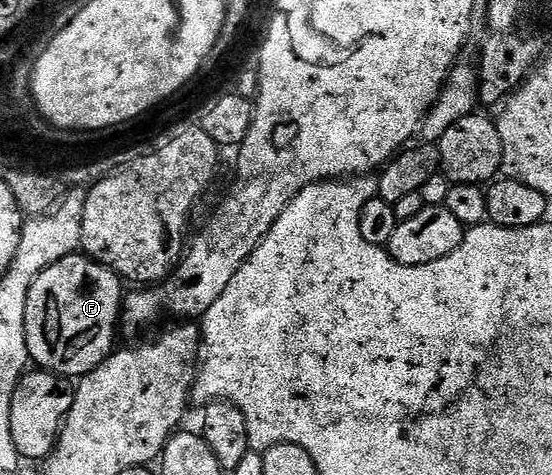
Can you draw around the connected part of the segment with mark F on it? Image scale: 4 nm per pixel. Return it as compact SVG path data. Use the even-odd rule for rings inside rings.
M75 253L56 261L32 285L24 313L26 344L31 360L51 375L81 377L115 350L114 329L120 325L123 280L113 271Z

